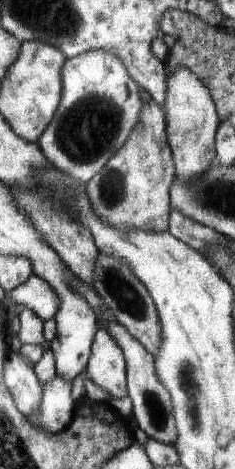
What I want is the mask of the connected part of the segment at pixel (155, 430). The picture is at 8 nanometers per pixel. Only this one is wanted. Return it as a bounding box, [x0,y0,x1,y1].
[99,303,178,445]

